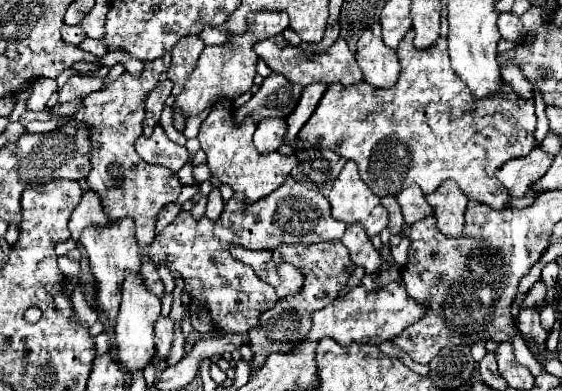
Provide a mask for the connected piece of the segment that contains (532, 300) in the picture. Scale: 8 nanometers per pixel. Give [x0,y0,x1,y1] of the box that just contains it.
[520,278,546,310]

